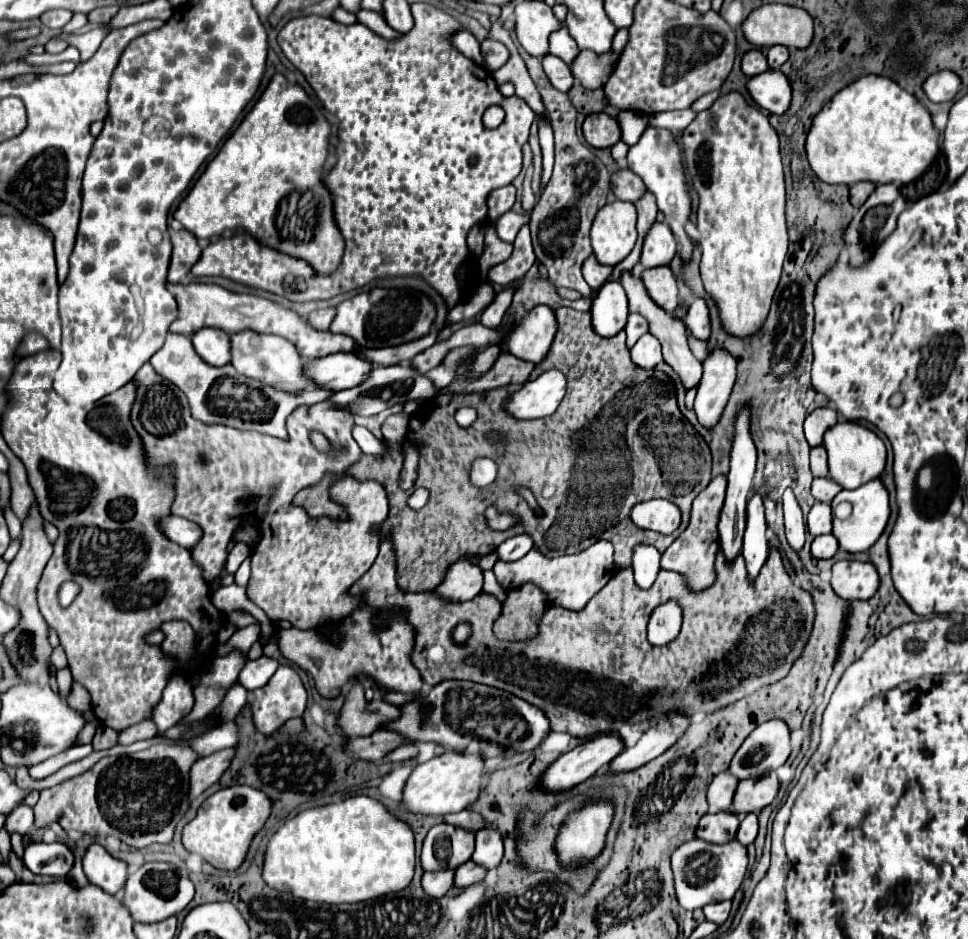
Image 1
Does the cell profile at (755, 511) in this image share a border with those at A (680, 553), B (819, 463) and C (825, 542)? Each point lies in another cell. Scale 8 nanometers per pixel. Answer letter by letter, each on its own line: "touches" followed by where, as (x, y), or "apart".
A: apart
B: apart
C: apart

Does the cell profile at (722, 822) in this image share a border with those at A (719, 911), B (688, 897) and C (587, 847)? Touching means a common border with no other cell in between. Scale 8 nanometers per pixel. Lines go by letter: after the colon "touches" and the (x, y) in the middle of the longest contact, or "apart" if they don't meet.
A: apart
B: touches (714, 842)
C: apart

